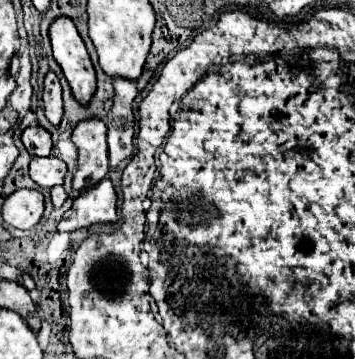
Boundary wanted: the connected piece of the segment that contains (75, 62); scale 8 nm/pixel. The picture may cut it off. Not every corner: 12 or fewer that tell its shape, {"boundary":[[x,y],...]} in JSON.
{"boundary":[[70,18],[50,26],[54,58],[88,106],[96,72]]}

